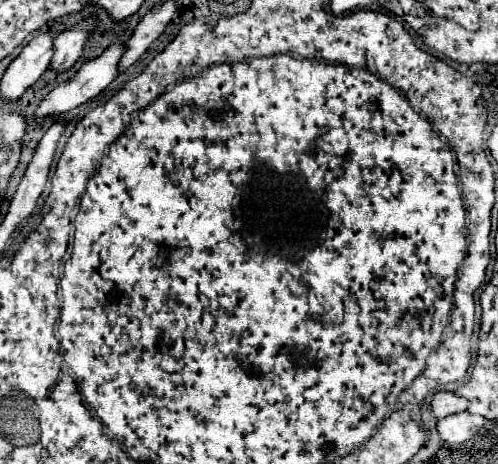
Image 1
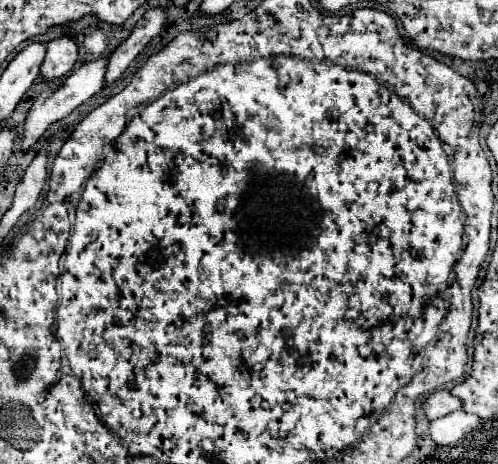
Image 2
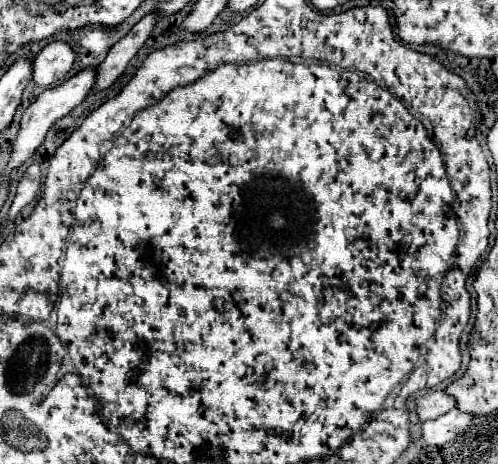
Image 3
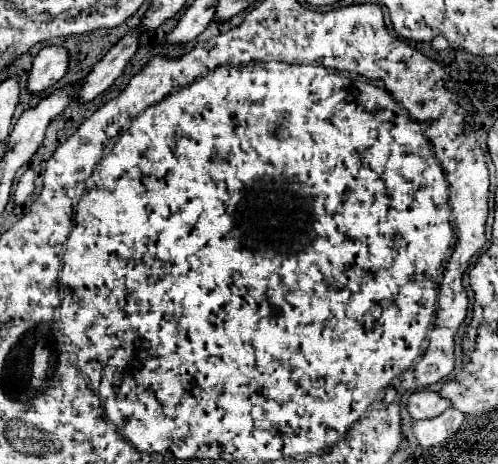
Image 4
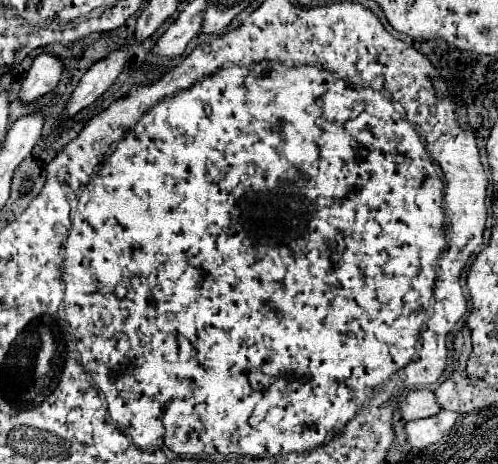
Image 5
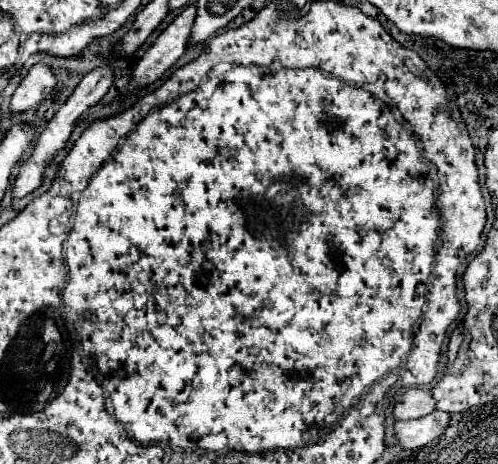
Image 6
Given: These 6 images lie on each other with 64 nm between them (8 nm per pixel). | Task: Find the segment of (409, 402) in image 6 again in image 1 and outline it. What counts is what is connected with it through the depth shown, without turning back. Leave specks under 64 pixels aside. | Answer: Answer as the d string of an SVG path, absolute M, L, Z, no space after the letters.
M436 392L432 398L432 412L438 418L464 412L466 408L468 408L468 400L464 400L462 396L456 396L454 392Z

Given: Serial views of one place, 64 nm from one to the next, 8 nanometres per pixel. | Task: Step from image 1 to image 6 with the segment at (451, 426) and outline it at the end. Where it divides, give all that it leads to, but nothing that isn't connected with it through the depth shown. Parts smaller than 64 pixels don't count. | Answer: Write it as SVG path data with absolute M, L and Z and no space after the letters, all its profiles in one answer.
M434 410L430 416L424 416L418 420L396 422L394 428L396 428L398 442L404 448L422 448L444 434L444 430L450 424L450 418L452 416L448 412Z

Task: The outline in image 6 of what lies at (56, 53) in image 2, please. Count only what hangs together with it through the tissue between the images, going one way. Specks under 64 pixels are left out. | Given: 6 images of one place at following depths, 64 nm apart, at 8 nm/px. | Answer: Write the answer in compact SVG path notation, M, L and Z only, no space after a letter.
M44 62L34 64L28 70L28 74L24 76L24 80L20 82L20 86L16 88L12 102L10 102L10 110L24 112L24 110L32 108L40 100L44 100L54 90L54 86L56 86L54 70Z

